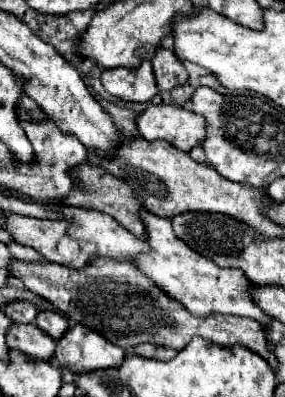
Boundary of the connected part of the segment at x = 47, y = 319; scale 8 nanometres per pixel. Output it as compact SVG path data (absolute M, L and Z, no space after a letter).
M40 311L36 317L36 325L48 333L52 339L60 339L64 335L64 331L68 329L68 321L64 315L56 313L56 311Z

